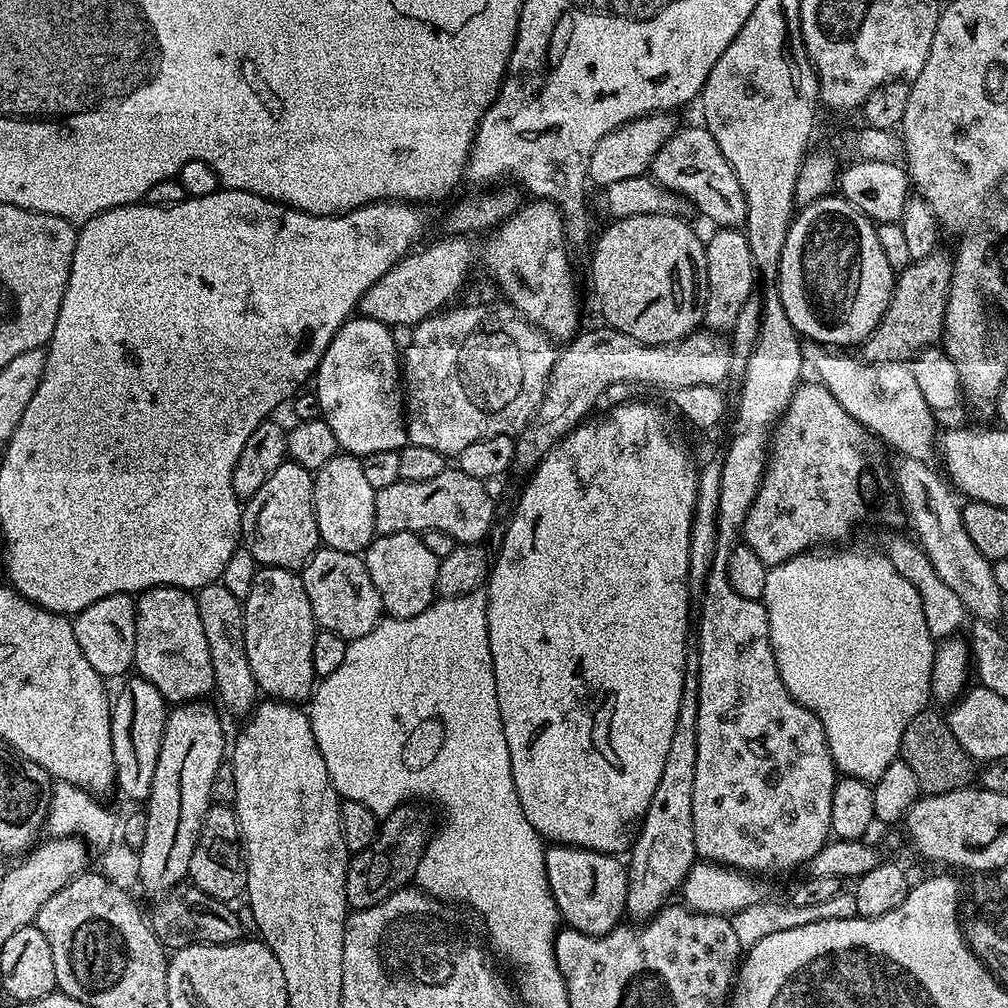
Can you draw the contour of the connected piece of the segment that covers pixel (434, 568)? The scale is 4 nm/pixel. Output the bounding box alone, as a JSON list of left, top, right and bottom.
[362,532,440,619]

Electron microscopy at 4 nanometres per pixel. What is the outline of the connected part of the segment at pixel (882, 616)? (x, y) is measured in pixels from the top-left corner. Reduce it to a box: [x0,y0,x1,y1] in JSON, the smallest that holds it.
[763,550,937,782]

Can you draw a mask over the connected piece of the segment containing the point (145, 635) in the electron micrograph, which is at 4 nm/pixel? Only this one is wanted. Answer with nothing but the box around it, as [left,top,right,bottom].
[134,585,215,705]

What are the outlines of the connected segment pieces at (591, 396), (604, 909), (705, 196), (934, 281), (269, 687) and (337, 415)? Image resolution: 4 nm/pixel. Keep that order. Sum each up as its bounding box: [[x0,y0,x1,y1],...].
[[512,326,732,474],[544,844,628,936],[650,125,745,227],[863,250,952,364],[242,567,318,704],[314,315,409,458]]

